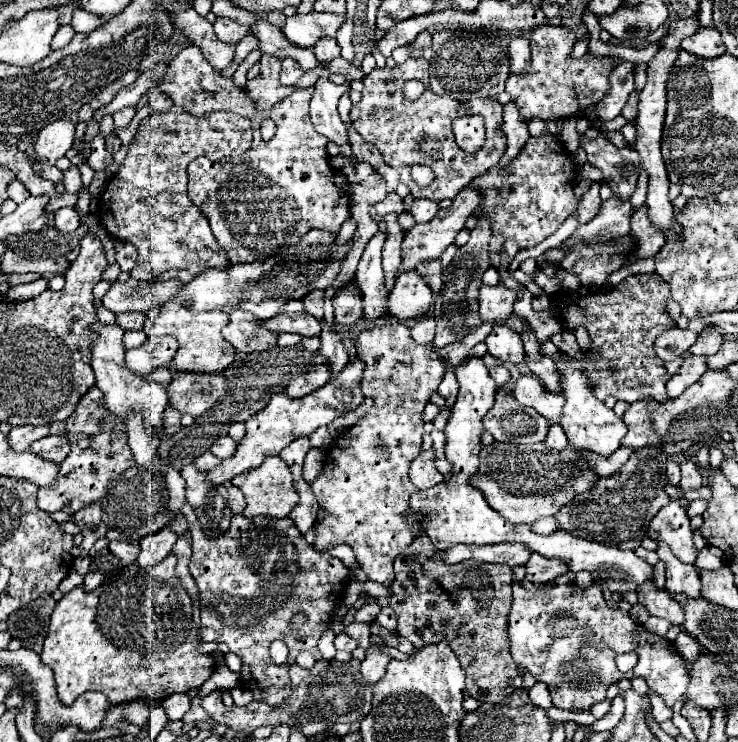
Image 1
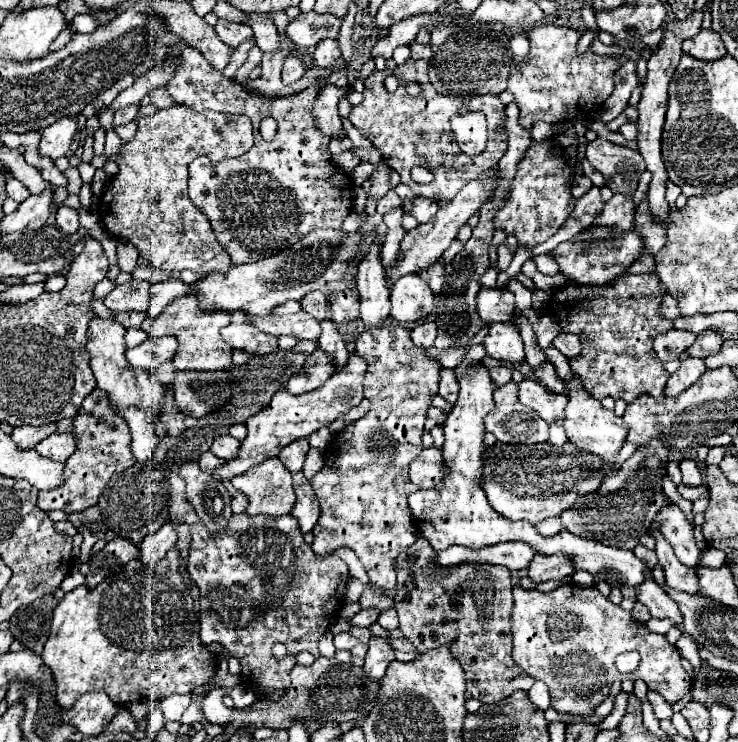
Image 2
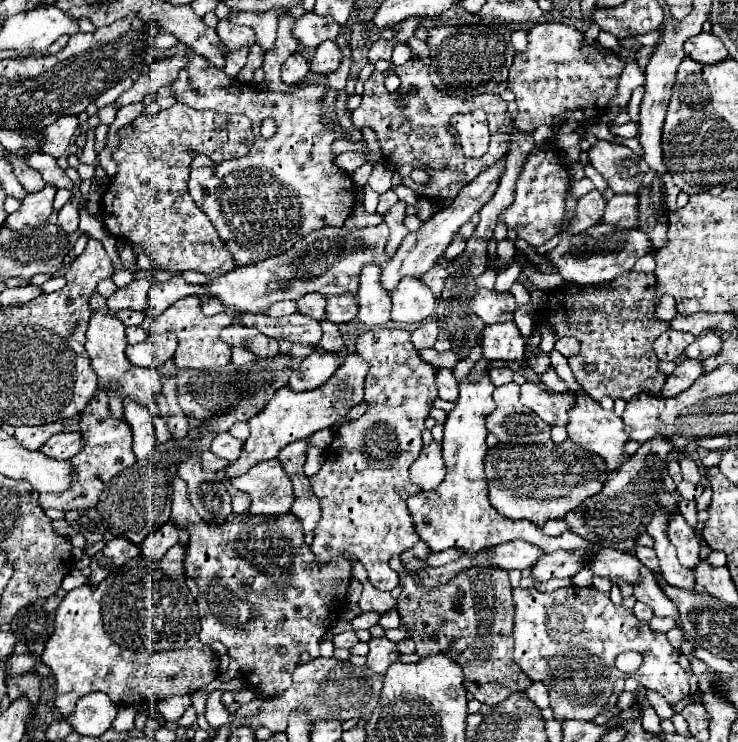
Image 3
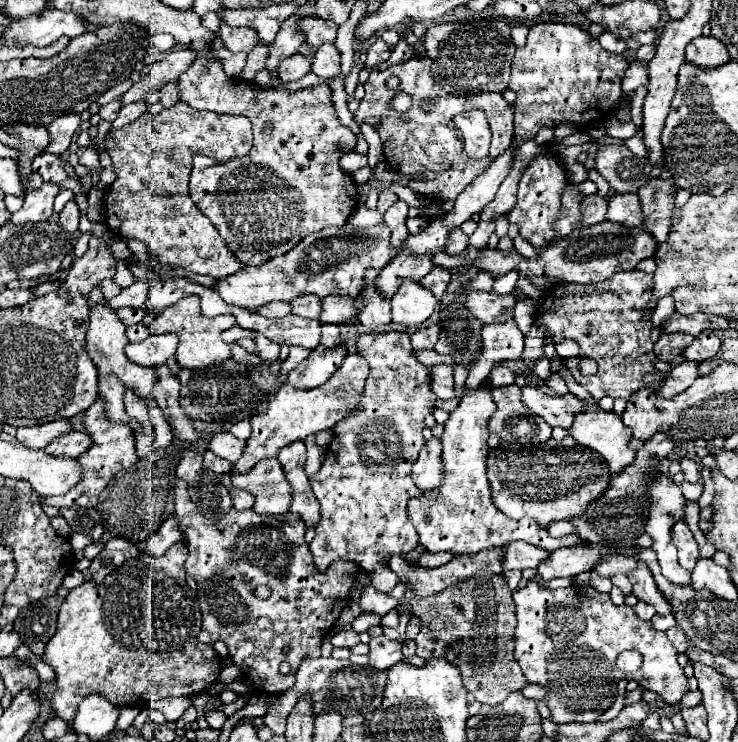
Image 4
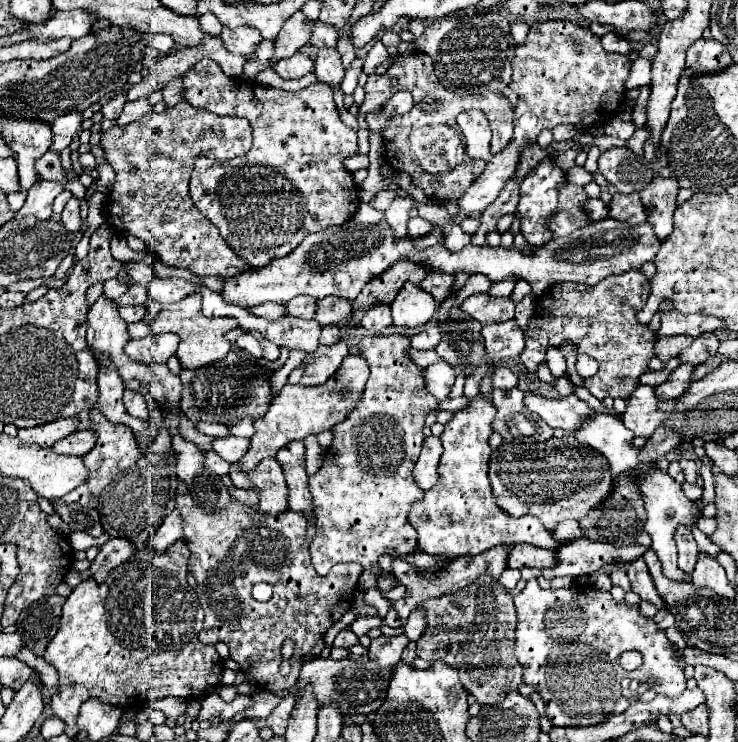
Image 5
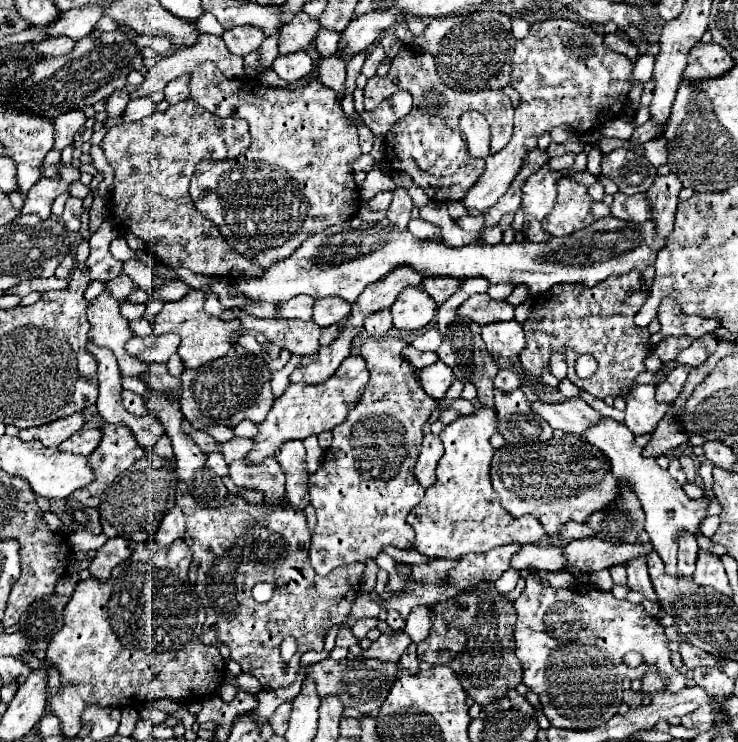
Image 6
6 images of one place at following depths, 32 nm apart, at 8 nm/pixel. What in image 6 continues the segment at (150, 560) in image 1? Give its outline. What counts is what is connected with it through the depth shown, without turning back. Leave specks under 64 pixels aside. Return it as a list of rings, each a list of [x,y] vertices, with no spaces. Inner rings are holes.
[[[174,506],[174,508],[162,518],[160,528],[158,528],[158,532],[156,532],[156,542],[168,546],[168,544],[172,544],[176,538],[182,538],[182,536],[184,536],[184,524],[186,524],[186,520],[184,520],[182,510],[180,510],[178,506]]]

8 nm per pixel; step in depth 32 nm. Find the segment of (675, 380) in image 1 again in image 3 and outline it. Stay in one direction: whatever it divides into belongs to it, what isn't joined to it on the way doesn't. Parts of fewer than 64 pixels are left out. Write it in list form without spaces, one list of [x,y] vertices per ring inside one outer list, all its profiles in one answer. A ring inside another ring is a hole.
[[[686,358],[682,364],[676,366],[676,370],[666,378],[666,384],[660,392],[660,396],[664,398],[674,398],[680,392],[684,392],[686,388],[690,388],[690,384],[702,374],[702,362],[700,360],[690,360]]]

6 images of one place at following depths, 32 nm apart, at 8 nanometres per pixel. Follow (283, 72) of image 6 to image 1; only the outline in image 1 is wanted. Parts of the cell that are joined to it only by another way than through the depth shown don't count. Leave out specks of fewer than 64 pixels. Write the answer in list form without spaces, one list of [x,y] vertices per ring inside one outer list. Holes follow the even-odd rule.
[[[284,58],[282,62],[282,72],[280,72],[280,82],[284,86],[292,86],[298,82],[298,78],[304,74],[304,70],[300,68],[300,64],[292,58]]]

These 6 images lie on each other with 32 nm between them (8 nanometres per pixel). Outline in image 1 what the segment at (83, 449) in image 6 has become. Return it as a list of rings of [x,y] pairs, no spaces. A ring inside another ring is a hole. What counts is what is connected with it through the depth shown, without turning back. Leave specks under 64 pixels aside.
[[[46,436],[44,440],[38,440],[30,448],[38,456],[44,456],[52,462],[62,462],[70,454],[70,440],[66,436]]]

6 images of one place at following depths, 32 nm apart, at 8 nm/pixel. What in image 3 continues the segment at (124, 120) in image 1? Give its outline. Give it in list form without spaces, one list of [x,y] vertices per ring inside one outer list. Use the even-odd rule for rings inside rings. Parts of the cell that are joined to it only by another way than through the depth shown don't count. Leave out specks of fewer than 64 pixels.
[[[136,102],[136,104],[130,104],[130,106],[122,106],[116,114],[116,120],[112,122],[110,126],[110,134],[116,134],[122,126],[126,124],[132,124],[144,110],[144,102]]]

